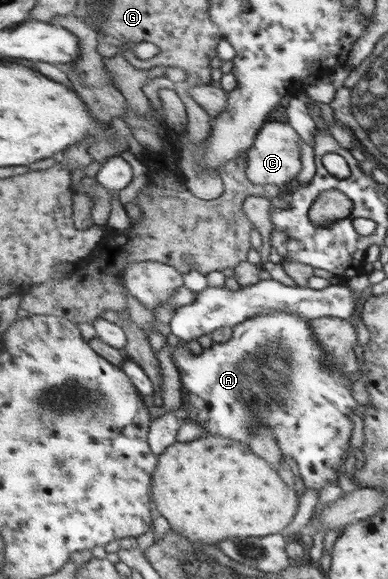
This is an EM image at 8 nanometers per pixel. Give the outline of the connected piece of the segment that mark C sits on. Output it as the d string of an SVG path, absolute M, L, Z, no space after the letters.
M269 121L262 128L256 143L250 148L250 165L248 175L257 185L290 184L303 172L303 146L297 130L285 122Z

